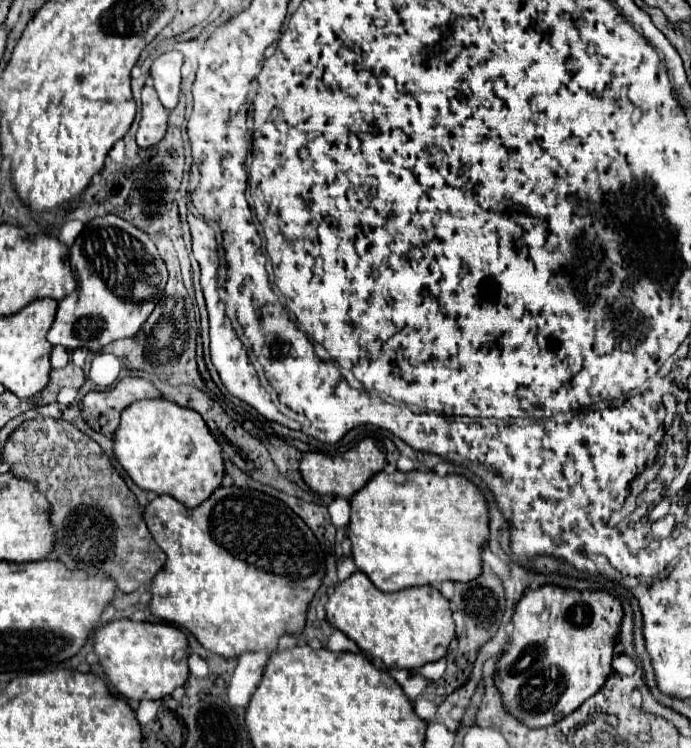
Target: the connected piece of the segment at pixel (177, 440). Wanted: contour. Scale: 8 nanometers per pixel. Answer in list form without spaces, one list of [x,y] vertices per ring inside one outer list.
[[[148,399],[132,403],[126,411],[122,411],[120,427],[114,435],[114,455],[124,467],[124,471],[130,475],[130,479],[144,491],[154,491],[158,495],[170,495],[178,501],[182,501],[186,507],[194,509],[198,503],[206,501],[212,491],[216,491],[222,485],[224,479],[224,461],[222,461],[222,449],[208,431],[206,423],[202,421],[200,413],[194,409],[180,407],[166,399]]]

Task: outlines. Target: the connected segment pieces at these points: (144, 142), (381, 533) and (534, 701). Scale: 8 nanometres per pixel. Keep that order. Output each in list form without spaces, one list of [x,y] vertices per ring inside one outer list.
[[[154,87],[142,89],[142,119],[136,133],[136,143],[142,149],[158,145],[168,129],[168,111],[162,107]]]
[[[408,471],[408,473],[386,473],[374,475],[364,489],[360,489],[352,499],[352,517],[348,525],[348,539],[352,541],[352,557],[360,571],[364,571],[370,581],[380,591],[402,591],[420,585],[440,585],[442,581],[468,583],[482,573],[482,547],[488,541],[488,501],[482,491],[468,481],[464,475],[438,477],[434,471]]]
[[[542,585],[540,589],[528,591],[516,605],[512,643],[496,667],[496,687],[504,697],[506,709],[530,729],[554,725],[576,711],[604,685],[612,671],[612,651],[620,633],[622,615],[620,601],[604,591],[578,591],[558,585]]]

